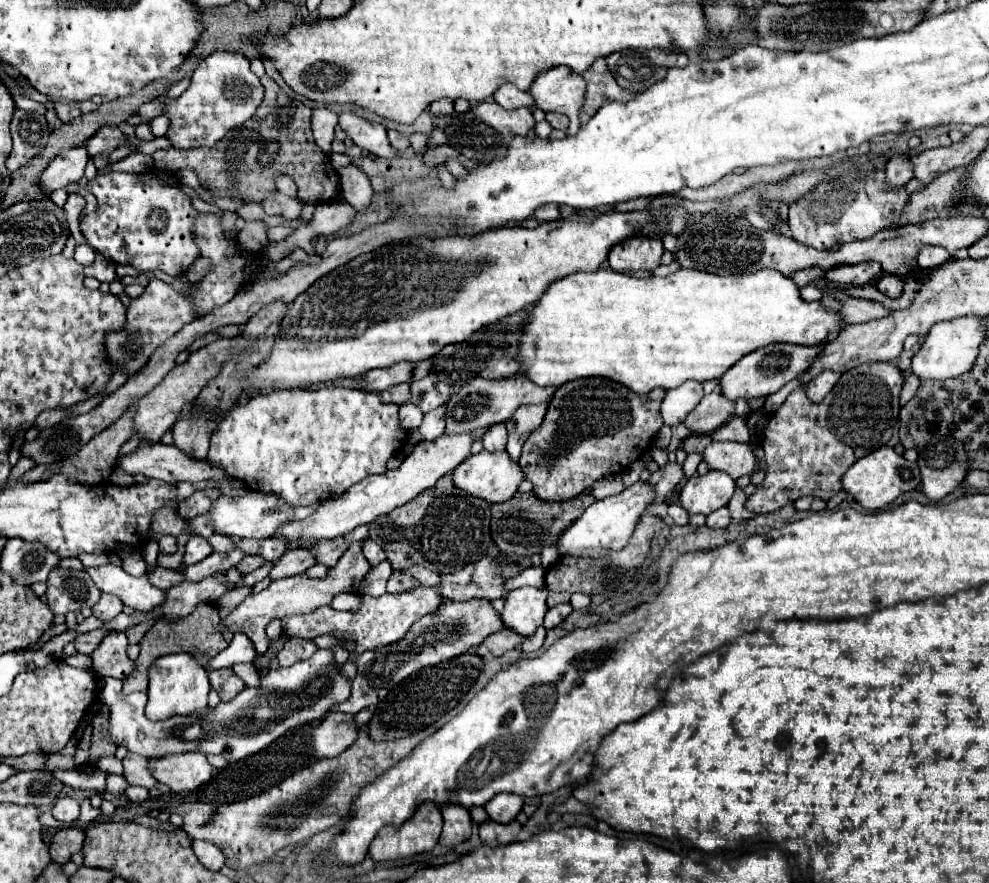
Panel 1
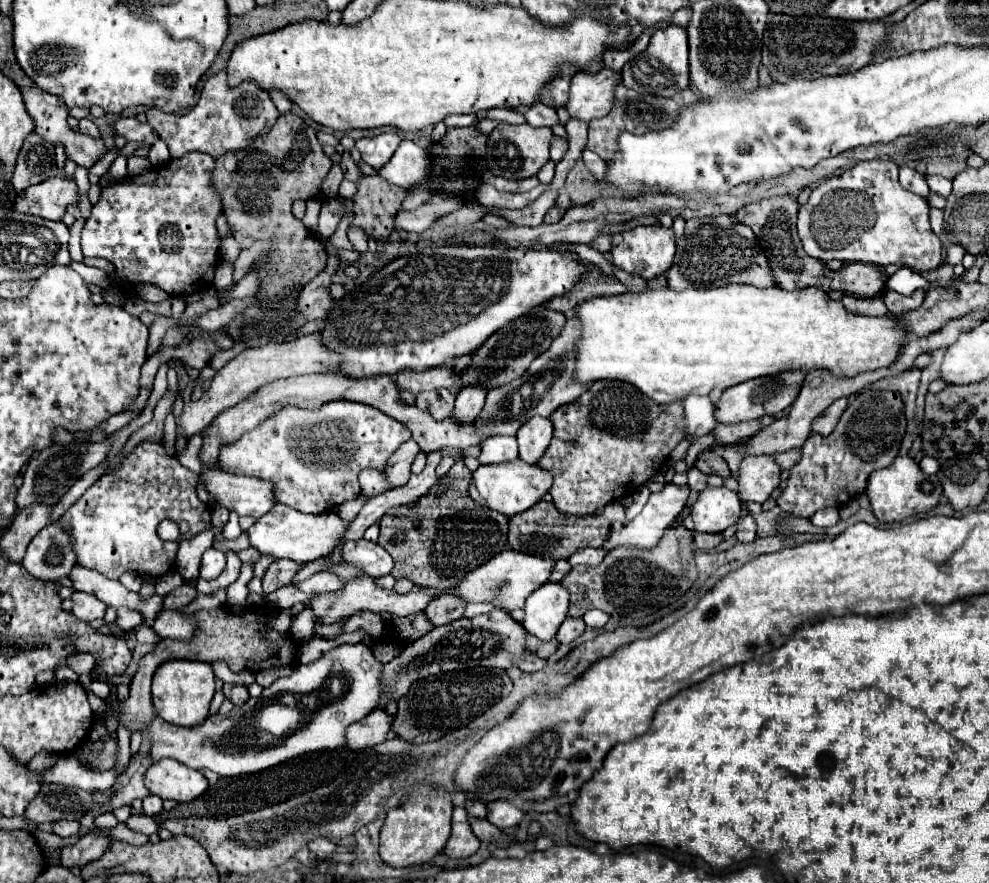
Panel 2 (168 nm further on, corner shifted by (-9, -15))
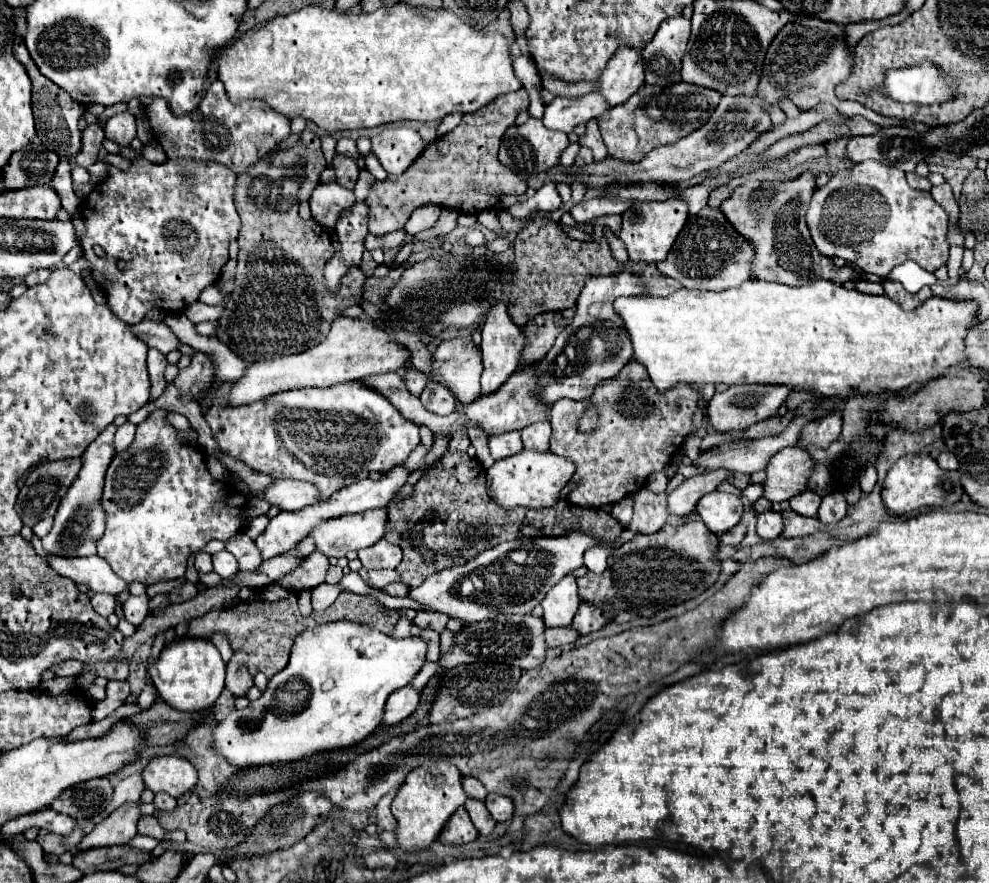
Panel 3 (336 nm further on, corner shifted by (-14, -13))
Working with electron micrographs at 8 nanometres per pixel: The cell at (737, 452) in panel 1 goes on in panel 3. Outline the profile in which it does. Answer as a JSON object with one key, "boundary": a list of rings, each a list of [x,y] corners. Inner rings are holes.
{"boundary":[[[782,448],[766,466],[766,480],[762,484],[764,498],[770,502],[782,502],[804,492],[812,466],[814,462],[804,448]]]}

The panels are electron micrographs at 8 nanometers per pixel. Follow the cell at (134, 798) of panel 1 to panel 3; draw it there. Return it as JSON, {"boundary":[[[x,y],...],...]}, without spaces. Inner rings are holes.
{"boundary":[[[158,792],[156,798],[154,798],[154,806],[158,810],[174,810],[176,808],[176,800],[168,798],[168,794],[164,794],[164,792]]]}

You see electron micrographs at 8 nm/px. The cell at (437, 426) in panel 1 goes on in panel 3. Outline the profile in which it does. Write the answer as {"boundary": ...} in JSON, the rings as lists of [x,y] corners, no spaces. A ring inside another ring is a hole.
{"boundary":[[[498,306],[498,310],[494,310],[494,314],[490,314],[490,318],[486,318],[484,326],[482,326],[482,362],[484,362],[484,372],[482,372],[482,394],[488,396],[492,392],[498,390],[498,386],[502,386],[516,370],[518,370],[518,354],[522,352],[522,346],[526,346],[526,338],[522,336],[520,328],[510,320],[506,306]]]}

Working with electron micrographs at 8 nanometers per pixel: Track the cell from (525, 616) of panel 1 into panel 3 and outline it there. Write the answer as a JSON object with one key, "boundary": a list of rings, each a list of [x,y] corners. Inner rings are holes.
{"boundary":[[[564,576],[556,586],[548,590],[548,594],[542,598],[544,608],[544,624],[546,628],[564,628],[572,624],[572,618],[580,606],[578,590],[576,590],[576,578]]]}

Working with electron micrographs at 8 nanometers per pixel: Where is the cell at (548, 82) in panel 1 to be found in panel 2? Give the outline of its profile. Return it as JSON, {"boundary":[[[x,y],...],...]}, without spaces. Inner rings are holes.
{"boundary":[[[609,68],[595,74],[577,72],[571,80],[571,98],[567,102],[569,116],[583,122],[607,116],[615,104],[617,84],[621,84],[621,74]]]}

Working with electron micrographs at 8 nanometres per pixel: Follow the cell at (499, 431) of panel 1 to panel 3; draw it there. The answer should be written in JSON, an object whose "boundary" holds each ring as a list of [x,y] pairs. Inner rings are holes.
{"boundary":[[[506,432],[506,434],[490,436],[488,448],[490,448],[490,454],[494,460],[508,458],[508,456],[514,456],[514,454],[524,450],[522,440],[520,440],[520,432]]]}

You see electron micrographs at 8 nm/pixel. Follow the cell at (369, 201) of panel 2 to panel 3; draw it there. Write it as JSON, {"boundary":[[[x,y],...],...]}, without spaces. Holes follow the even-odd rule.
{"boundary":[[[524,88],[518,90],[518,94],[496,98],[490,106],[484,106],[474,114],[464,114],[456,130],[430,142],[404,174],[388,176],[384,182],[376,180],[366,198],[370,234],[386,236],[402,230],[410,214],[424,204],[438,204],[458,212],[478,214],[482,210],[492,210],[502,194],[524,194],[528,188],[526,182],[498,162],[498,146],[506,128],[514,124],[518,112],[528,110],[528,104],[530,98]]]}

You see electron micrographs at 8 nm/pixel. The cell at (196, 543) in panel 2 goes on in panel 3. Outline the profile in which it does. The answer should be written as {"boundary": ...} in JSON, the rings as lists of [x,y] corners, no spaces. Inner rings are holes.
{"boundary":[[[198,552],[196,558],[194,558],[194,568],[196,568],[198,572],[212,572],[212,560],[210,560],[210,554]]]}

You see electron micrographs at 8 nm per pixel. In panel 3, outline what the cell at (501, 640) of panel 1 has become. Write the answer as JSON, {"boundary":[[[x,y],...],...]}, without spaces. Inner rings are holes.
{"boundary":[[[546,628],[546,646],[548,648],[558,648],[564,644],[572,644],[580,634],[574,628]]]}

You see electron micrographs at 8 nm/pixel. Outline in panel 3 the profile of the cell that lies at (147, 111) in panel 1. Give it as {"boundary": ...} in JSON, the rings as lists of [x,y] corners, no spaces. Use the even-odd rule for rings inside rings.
{"boundary":[[[120,112],[106,122],[104,132],[106,138],[118,142],[120,146],[128,146],[136,138],[136,120],[130,112]]]}

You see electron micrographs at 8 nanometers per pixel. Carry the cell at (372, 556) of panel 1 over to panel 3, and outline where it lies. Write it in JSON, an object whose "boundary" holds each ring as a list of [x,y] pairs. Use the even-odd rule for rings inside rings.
{"boundary":[[[380,540],[368,548],[358,550],[358,558],[366,570],[372,568],[396,568],[402,560],[402,550],[386,540]]]}

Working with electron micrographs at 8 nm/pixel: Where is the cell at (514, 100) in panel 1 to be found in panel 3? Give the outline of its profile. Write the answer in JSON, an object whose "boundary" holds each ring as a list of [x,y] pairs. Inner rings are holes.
{"boundary":[[[586,94],[582,98],[570,100],[570,98],[554,98],[546,106],[546,114],[542,122],[550,130],[562,130],[570,134],[576,124],[588,122],[592,118],[598,118],[608,106],[598,98],[598,94]]]}

